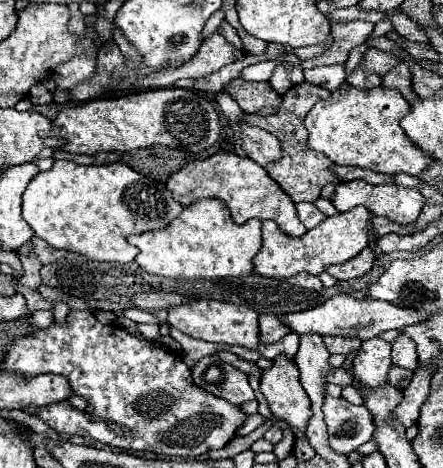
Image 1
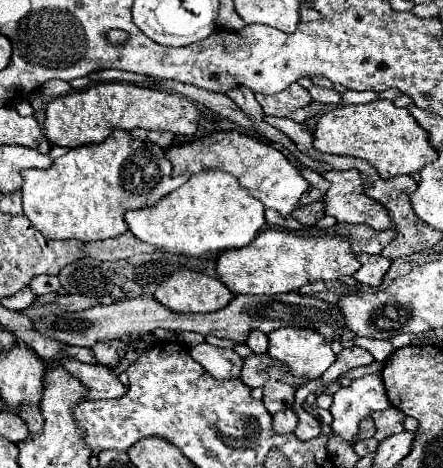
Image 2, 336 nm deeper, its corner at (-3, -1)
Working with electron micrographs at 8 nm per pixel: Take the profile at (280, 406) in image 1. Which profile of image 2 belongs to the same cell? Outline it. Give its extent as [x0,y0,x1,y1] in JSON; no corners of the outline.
[268,328,334,382]

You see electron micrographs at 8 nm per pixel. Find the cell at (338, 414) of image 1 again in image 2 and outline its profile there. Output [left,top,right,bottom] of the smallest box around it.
[370,408,404,442]

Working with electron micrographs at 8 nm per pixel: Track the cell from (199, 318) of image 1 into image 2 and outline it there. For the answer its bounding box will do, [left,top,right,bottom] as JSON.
[154,270,234,314]

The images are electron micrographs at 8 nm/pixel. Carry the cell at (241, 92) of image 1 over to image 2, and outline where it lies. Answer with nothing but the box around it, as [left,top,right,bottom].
[256,84,312,116]

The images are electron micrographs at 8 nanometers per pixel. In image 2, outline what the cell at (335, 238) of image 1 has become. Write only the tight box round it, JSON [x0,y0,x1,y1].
[216,228,360,294]

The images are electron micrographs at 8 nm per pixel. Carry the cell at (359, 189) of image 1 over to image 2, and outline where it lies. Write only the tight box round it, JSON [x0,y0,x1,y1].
[324,170,392,230]

